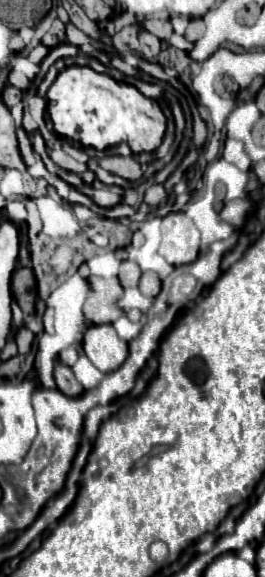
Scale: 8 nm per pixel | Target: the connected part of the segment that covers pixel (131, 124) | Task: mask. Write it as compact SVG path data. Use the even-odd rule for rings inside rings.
M66 67L48 89L48 113L54 131L80 147L108 149L126 143L132 153L152 153L162 143L166 117L154 99L144 97L134 85L118 83L90 67Z

